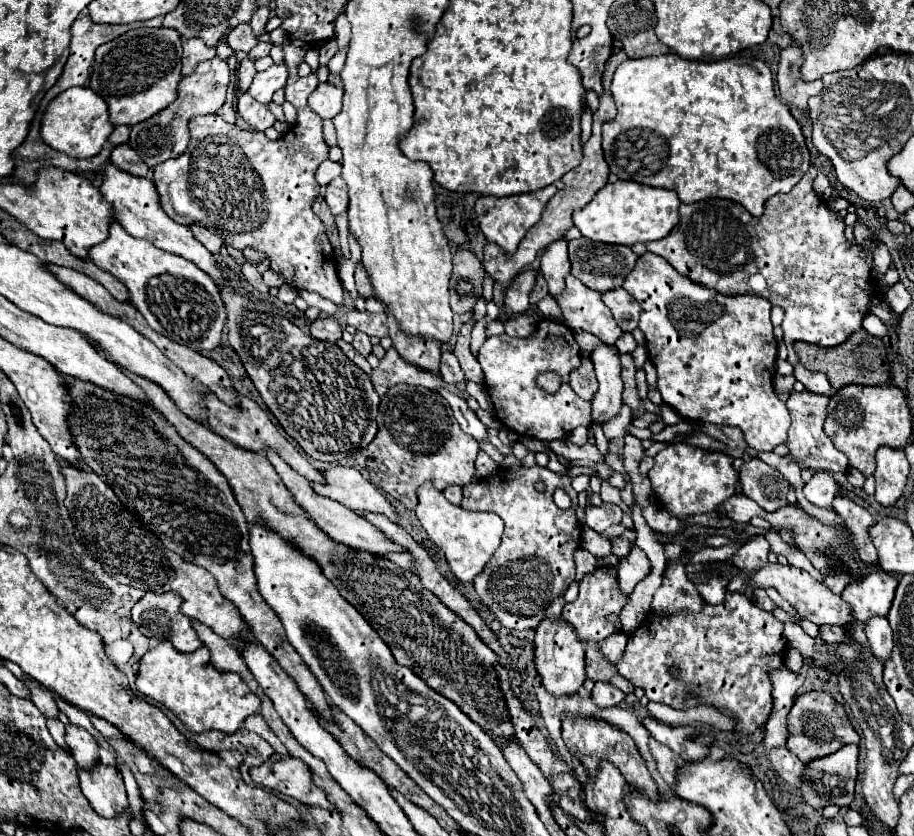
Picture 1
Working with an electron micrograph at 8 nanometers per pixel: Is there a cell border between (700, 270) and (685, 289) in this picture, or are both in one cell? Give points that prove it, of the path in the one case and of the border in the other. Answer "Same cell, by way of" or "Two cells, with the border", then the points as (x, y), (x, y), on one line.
Two cells, with the border (648, 251), (668, 260), (682, 276), (686, 276), (686, 278), (696, 282), (696, 284), (726, 296), (742, 294), (761, 296), (769, 300), (772, 306)

